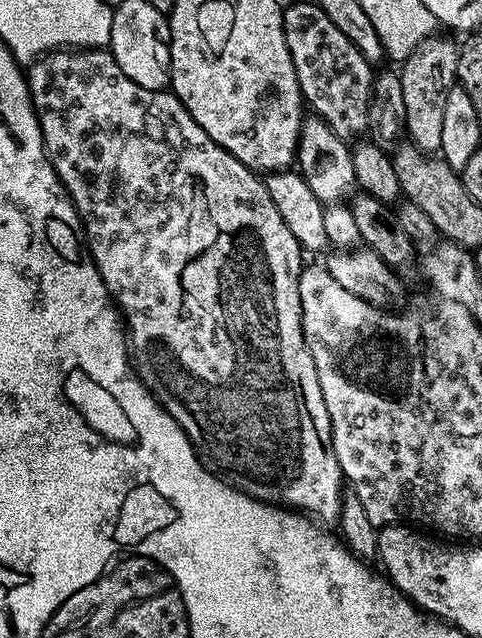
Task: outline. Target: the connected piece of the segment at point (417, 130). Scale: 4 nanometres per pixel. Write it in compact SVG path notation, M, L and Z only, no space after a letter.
M436 33L419 45L407 59L402 60L397 74L401 81L401 97L405 97L407 114L406 136L424 153L438 153L441 149L445 101L457 85L457 57L459 43Z

